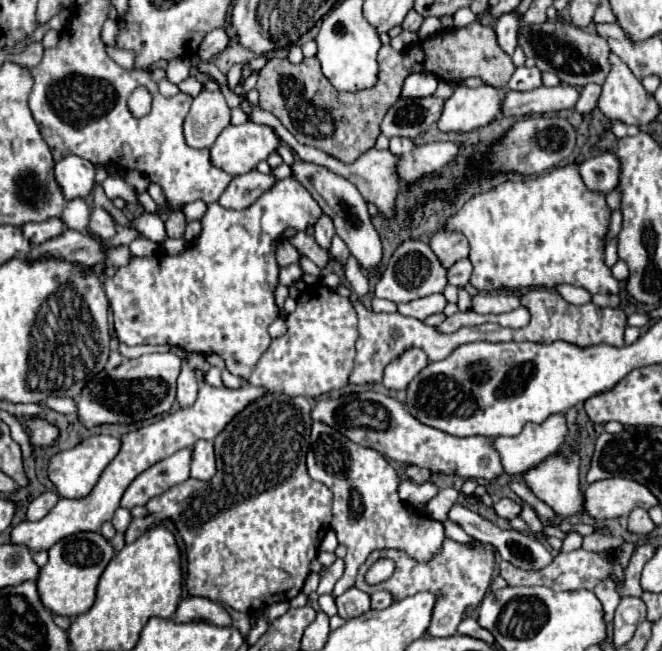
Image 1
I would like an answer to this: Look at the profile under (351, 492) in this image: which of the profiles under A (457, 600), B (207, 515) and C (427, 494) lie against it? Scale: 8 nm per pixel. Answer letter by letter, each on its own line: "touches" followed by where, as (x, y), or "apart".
A: touches (398, 549)
B: touches (316, 479)
C: touches (400, 497)

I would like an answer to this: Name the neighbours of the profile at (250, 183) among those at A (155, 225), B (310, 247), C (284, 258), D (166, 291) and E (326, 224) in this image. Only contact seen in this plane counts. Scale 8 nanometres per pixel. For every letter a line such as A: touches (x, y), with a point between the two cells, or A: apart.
A: apart
B: apart
C: apart
D: touches (248, 205)
E: apart

